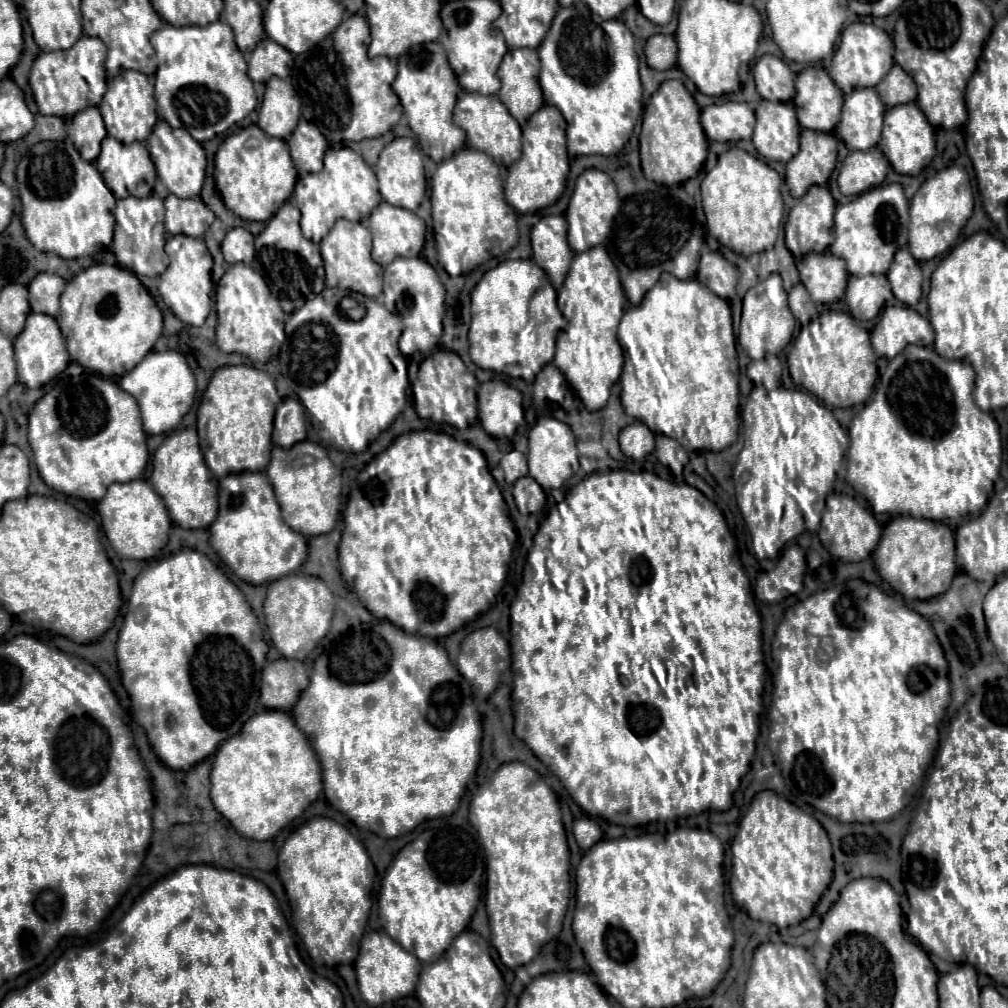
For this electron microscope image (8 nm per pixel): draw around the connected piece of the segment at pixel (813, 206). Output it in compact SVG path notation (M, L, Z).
M822 185L810 187L808 193L798 200L796 207L792 207L784 225L785 244L796 258L806 253L824 253L830 247L830 241L834 241L832 235L834 209L836 209L836 201L830 195L828 187Z

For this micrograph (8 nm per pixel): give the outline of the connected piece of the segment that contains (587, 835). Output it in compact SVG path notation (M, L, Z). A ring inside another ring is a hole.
M582 817L582 819L576 819L574 821L574 827L572 827L572 833L578 841L578 847L580 849L590 849L594 843L598 843L602 839L602 829L596 821L588 819L588 817Z

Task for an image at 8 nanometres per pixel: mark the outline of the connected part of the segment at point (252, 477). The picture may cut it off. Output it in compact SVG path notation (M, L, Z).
M236 473L220 479L218 503L220 503L218 517L210 525L210 545L220 555L220 559L230 567L230 571L234 571L234 575L238 575L242 581L250 585L264 585L264 583L276 581L278 577L284 577L286 573L296 571L304 563L306 537L292 531L284 523L280 515L280 507L274 497L274 489L264 473Z

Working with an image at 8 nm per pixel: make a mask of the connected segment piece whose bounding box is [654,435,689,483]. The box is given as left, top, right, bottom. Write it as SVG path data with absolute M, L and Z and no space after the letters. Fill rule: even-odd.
M656 435L656 451L654 451L656 459L668 467L675 477L675 482L683 481L683 469L689 461L689 457L685 449L678 445L676 439L670 439L666 435Z

